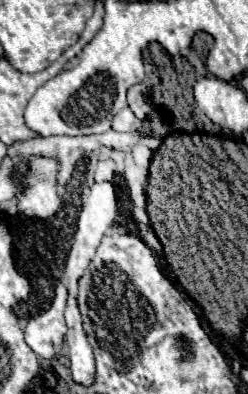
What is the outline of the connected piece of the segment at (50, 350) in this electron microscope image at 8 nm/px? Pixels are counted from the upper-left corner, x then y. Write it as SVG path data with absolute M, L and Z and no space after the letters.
M58 282L52 306L46 312L38 314L36 318L28 320L24 338L26 338L26 344L40 358L50 360L62 348L62 340L66 334L66 322L64 322L66 300L68 300L68 286L64 282Z

